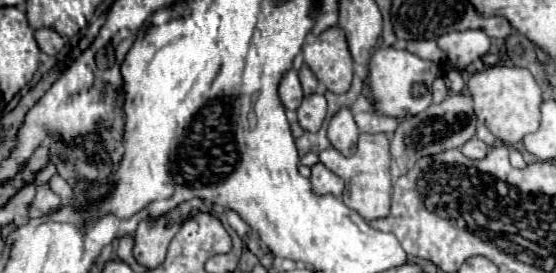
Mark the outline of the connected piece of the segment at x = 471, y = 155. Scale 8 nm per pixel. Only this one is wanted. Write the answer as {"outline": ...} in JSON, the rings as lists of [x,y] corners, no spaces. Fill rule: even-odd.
{"outline":[[[472,137],[468,143],[464,143],[464,147],[460,147],[460,151],[468,157],[468,159],[484,159],[484,155],[488,153],[488,145],[476,137]]]}

